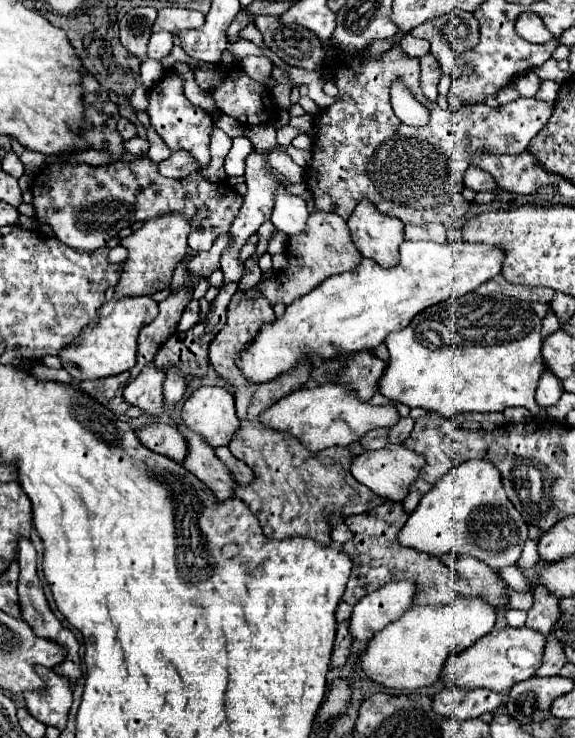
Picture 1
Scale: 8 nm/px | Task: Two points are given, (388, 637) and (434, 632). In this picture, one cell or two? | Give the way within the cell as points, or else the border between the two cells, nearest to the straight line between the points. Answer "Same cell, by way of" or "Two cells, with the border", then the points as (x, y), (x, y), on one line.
Same cell, by way of (411, 636)

